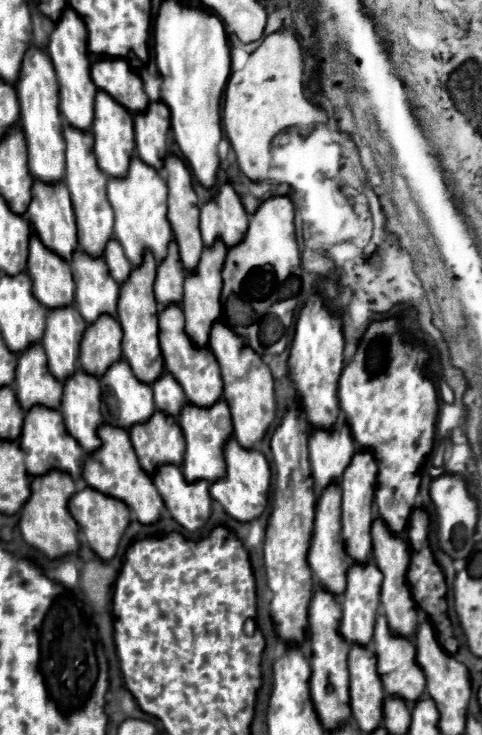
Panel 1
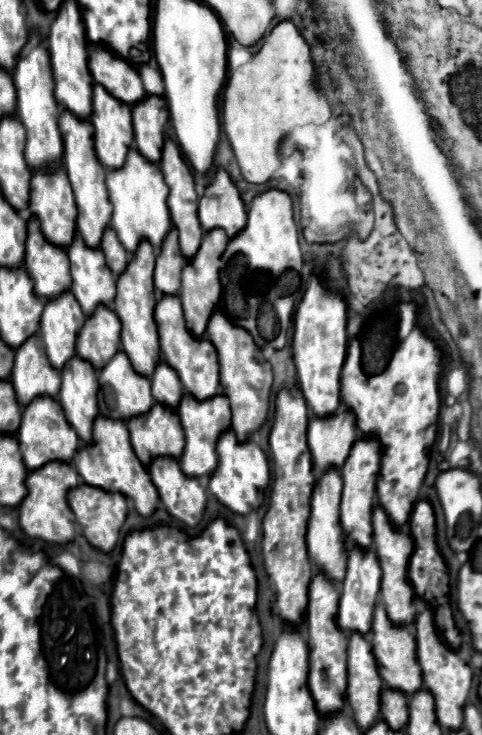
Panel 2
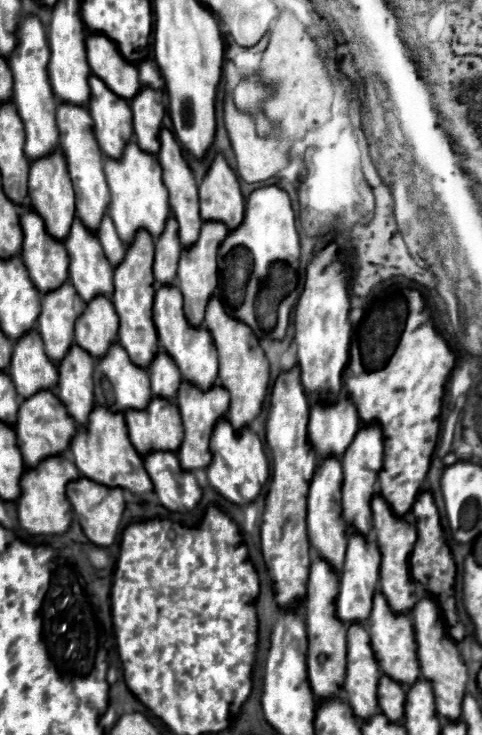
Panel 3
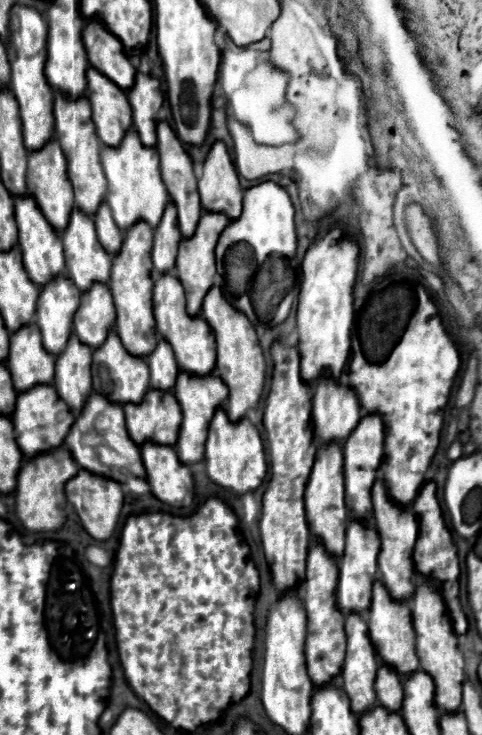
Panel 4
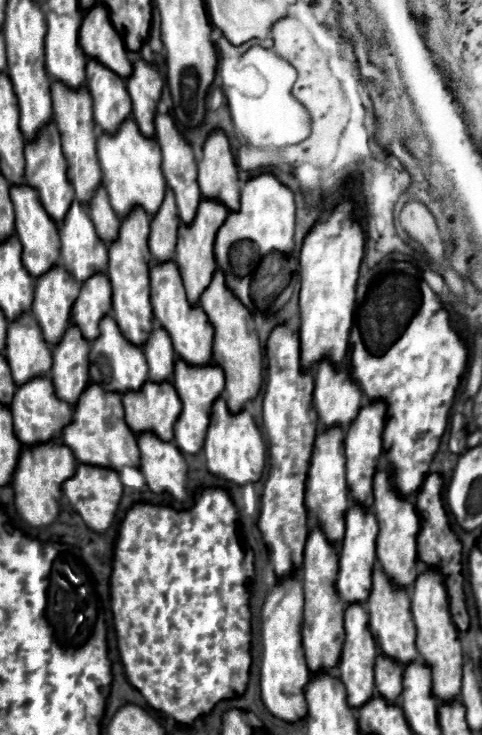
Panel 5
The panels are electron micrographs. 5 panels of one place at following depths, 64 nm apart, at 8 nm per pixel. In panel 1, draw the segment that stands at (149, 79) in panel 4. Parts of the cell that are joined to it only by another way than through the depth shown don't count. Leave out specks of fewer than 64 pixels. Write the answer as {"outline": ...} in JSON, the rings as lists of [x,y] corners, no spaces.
{"outline":[[[150,102],[144,116],[134,116],[136,156],[148,166],[162,170],[166,156],[166,138],[170,128],[170,110],[164,102]]]}

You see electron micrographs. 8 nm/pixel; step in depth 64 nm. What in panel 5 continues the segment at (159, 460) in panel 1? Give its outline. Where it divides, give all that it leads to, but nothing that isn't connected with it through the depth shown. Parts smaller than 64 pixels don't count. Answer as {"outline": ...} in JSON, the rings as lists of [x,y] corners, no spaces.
{"outline":[[[146,380],[144,388],[140,388],[140,392],[126,392],[122,396],[122,406],[124,406],[126,422],[134,432],[150,430],[164,442],[170,442],[174,438],[174,422],[180,414],[182,404],[180,404],[180,396],[178,396],[176,388],[170,382],[156,384],[152,380]]]}

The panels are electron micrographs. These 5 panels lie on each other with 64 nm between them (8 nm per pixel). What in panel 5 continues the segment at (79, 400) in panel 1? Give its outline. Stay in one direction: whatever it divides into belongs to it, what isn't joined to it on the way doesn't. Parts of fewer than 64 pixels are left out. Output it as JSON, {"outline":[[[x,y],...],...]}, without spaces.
{"outline":[[[70,324],[62,340],[52,348],[52,382],[58,398],[76,404],[78,396],[88,386],[88,352],[90,342],[84,340],[80,328]]]}

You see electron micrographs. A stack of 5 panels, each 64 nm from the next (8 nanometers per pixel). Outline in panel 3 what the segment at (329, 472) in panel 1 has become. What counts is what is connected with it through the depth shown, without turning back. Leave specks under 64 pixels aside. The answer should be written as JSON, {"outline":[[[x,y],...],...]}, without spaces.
{"outline":[[[344,392],[340,394],[340,400],[332,404],[332,408],[324,408],[324,404],[316,402],[310,408],[308,438],[318,456],[334,454],[342,458],[358,428],[360,416]]]}

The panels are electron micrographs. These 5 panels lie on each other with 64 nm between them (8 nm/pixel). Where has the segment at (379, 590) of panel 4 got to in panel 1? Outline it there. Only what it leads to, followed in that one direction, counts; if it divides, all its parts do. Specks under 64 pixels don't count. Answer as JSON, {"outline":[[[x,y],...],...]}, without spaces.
{"outline":[[[384,614],[376,616],[376,624],[374,624],[374,638],[372,638],[372,652],[376,656],[376,664],[378,664],[378,676],[382,680],[384,692],[386,694],[396,694],[398,698],[406,700],[408,704],[416,702],[418,698],[424,696],[424,688],[426,688],[426,678],[422,668],[416,664],[416,646],[412,644],[412,640],[400,640],[400,636],[396,636],[390,628],[388,622],[384,618]]]}

